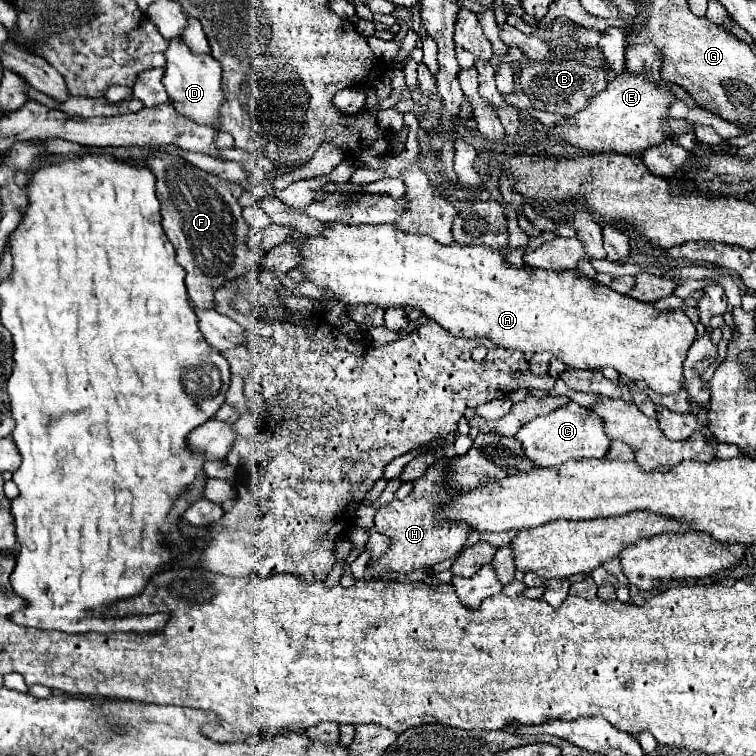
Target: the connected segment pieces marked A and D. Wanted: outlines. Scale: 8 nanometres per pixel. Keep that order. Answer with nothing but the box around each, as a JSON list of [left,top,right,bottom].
[[290,223,696,395],[162,39,226,129]]

